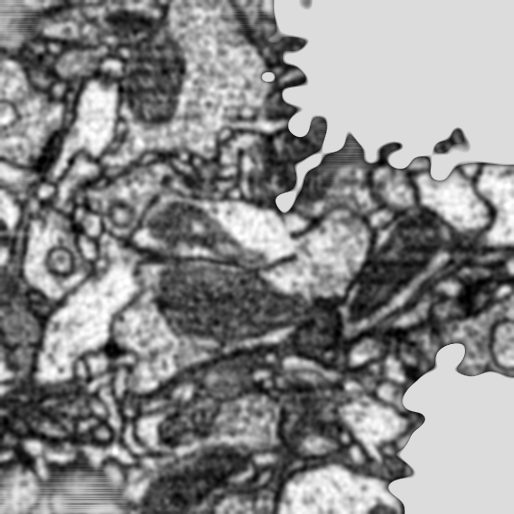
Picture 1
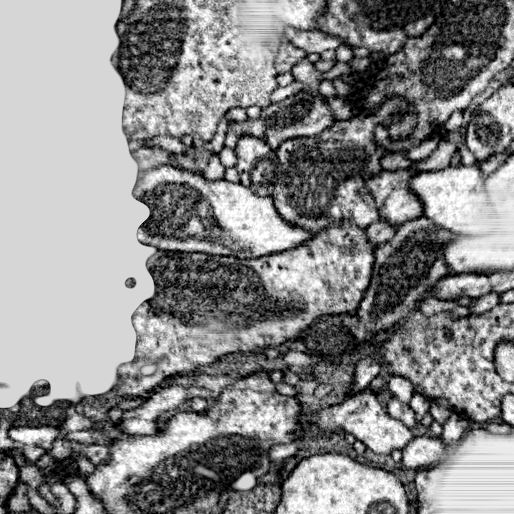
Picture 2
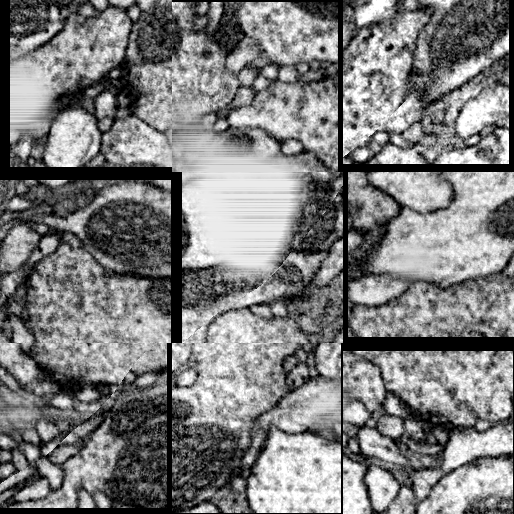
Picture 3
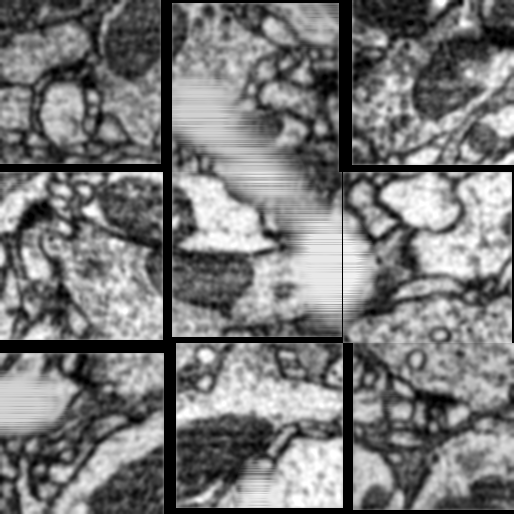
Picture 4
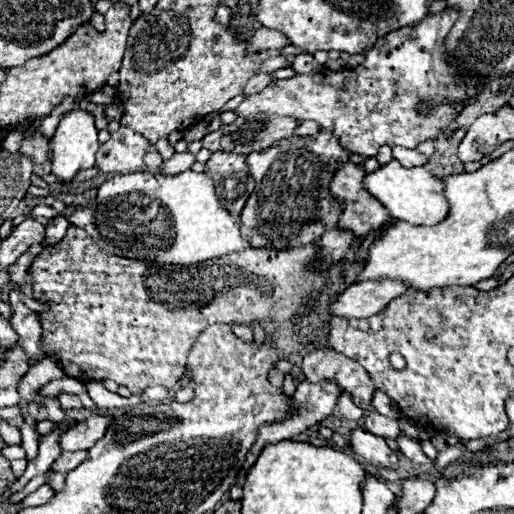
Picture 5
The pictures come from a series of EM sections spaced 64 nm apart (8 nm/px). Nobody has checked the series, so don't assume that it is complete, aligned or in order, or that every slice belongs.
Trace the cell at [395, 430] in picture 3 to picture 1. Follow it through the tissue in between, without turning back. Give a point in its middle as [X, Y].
[386, 392]

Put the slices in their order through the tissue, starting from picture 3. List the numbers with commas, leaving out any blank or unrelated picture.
3, 5, 4, 2, 1

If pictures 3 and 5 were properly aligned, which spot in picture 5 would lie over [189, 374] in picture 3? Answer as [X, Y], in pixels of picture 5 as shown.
[182, 389]

